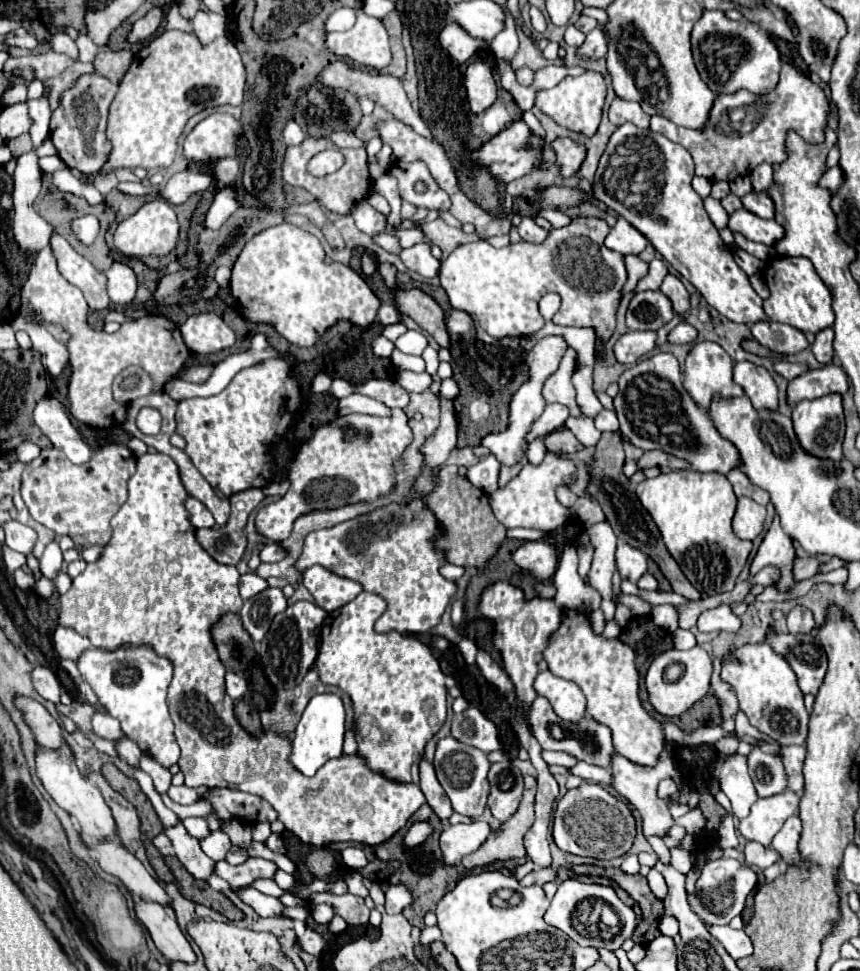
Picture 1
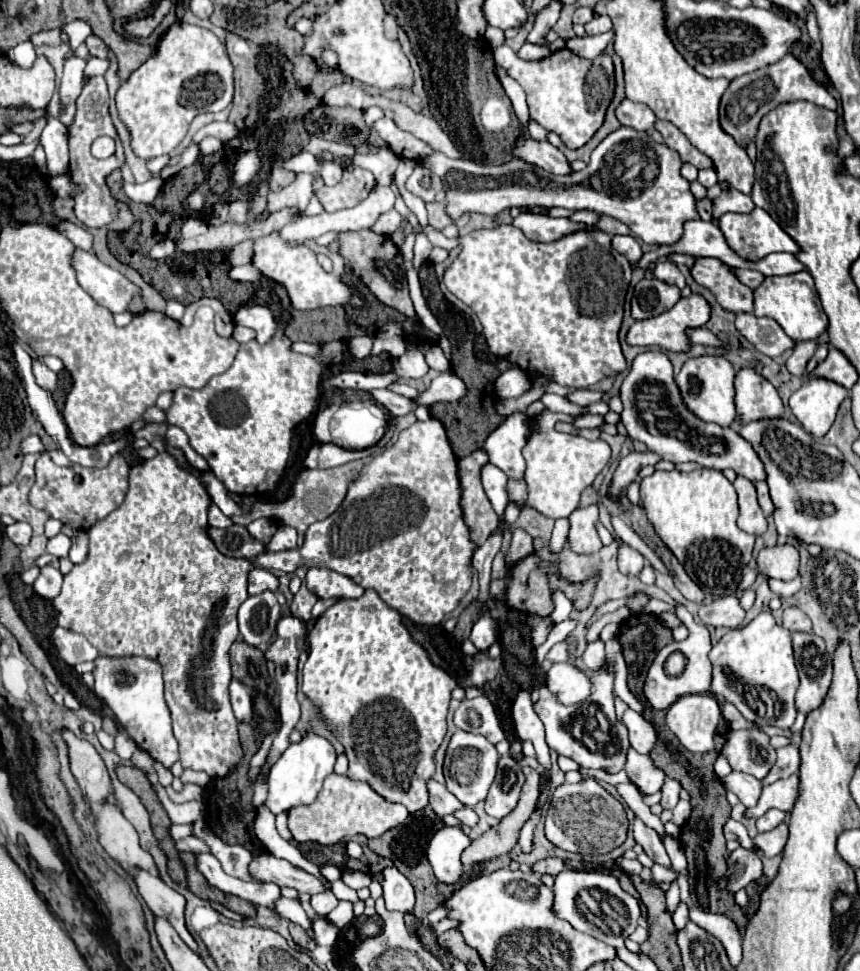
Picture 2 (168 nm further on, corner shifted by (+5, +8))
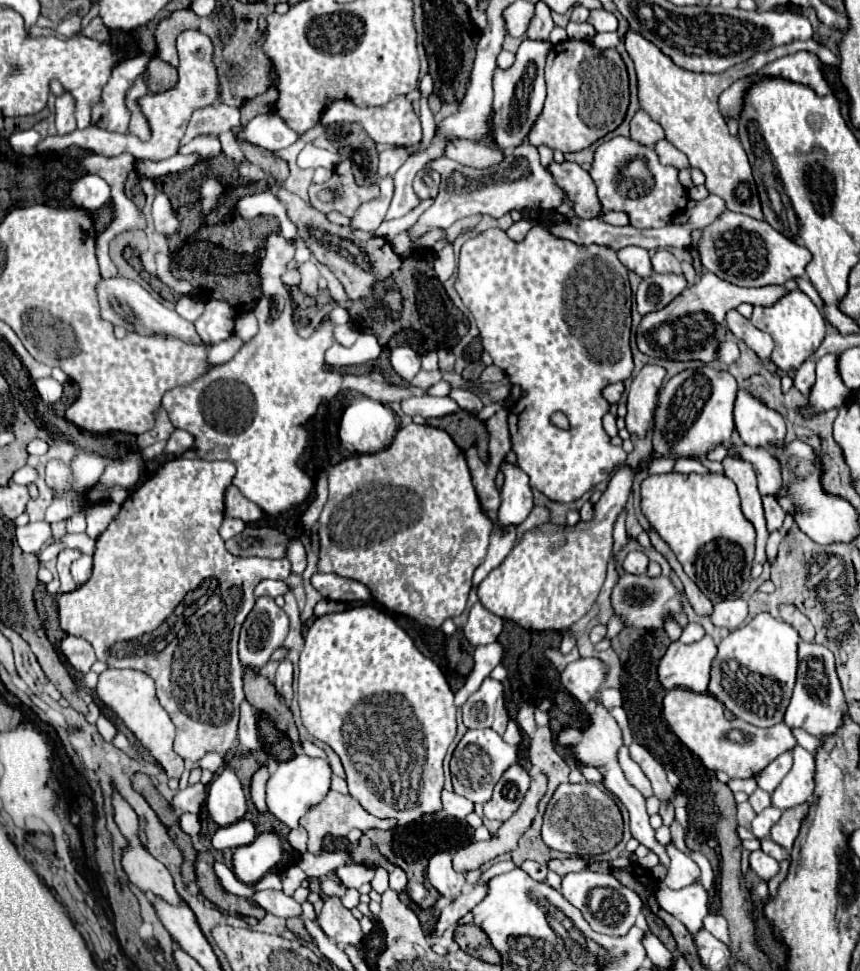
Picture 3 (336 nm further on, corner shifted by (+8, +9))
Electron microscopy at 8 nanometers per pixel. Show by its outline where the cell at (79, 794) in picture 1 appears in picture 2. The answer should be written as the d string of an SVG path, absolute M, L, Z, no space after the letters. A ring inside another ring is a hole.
M102 806L100 812L96 814L96 830L104 850L126 872L134 868L158 872L154 858L140 846L134 826L118 810L110 810L110 806Z

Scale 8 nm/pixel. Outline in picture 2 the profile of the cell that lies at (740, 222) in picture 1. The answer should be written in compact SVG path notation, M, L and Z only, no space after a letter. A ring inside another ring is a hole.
M754 208L750 214L724 214L718 220L718 228L722 230L730 250L734 250L740 258L750 262L758 262L774 252L788 252L788 254L800 252L800 246L762 208Z

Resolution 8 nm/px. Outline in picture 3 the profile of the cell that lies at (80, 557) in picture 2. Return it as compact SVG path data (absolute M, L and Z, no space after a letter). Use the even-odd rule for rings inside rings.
M83 555L83 557L79 557L77 561L73 561L73 565L71 565L71 575L73 575L73 579L75 579L77 585L81 585L81 583L85 583L85 581L89 579L91 567L93 567L93 561L91 561L89 555Z

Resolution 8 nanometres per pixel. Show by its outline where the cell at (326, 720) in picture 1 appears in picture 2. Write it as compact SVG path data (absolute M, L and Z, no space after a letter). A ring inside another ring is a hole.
M306 734L300 744L290 744L290 748L280 756L280 760L272 766L270 770L270 780L268 780L268 798L266 806L274 812L288 812L296 806L306 806L312 804L322 788L322 782L326 776L332 774L336 764L336 752L332 744L316 734Z

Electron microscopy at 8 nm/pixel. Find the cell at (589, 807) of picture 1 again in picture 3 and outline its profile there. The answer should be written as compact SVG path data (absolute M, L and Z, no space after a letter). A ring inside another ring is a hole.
M583 781L583 783L563 783L555 789L547 811L543 815L543 841L557 851L579 855L579 857L593 857L611 851L623 837L623 817L615 801L597 785Z

